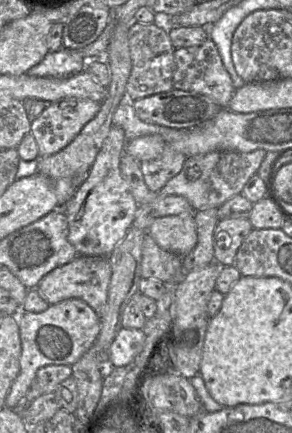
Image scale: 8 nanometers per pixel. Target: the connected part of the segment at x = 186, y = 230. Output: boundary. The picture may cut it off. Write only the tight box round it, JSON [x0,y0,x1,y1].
[147,213,197,256]

